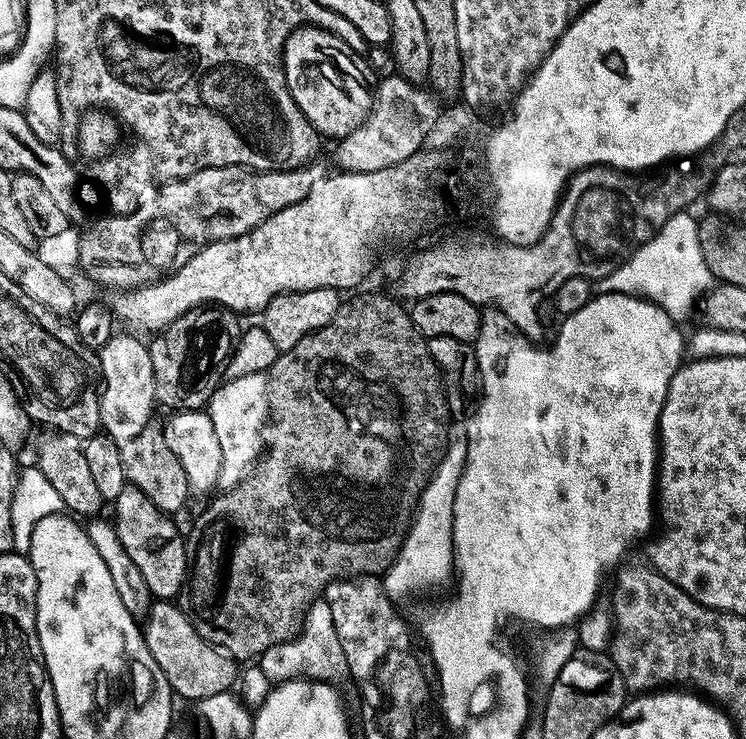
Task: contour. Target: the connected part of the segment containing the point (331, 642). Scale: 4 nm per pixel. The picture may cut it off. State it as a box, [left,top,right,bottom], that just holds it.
[258,598,349,682]

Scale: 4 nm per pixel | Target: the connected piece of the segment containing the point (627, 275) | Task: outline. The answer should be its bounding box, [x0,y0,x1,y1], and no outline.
[595,210,714,322]

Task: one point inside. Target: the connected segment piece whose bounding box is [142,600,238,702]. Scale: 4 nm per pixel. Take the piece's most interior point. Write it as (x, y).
(195, 669)

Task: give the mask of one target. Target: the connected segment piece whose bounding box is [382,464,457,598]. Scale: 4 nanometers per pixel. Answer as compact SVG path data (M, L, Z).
M444 464L440 479L428 488L427 496L424 496L424 508L420 516L414 518L404 533L404 544L396 560L383 573L383 590L389 597L397 598L422 584L434 584L453 569L452 507L455 492L452 491L452 476L457 476L456 468L452 468L452 464Z

